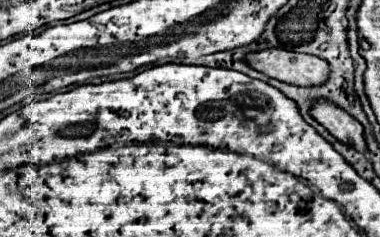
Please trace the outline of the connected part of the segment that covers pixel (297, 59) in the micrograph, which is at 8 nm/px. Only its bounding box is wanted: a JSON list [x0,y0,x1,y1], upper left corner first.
[247,49,329,87]

